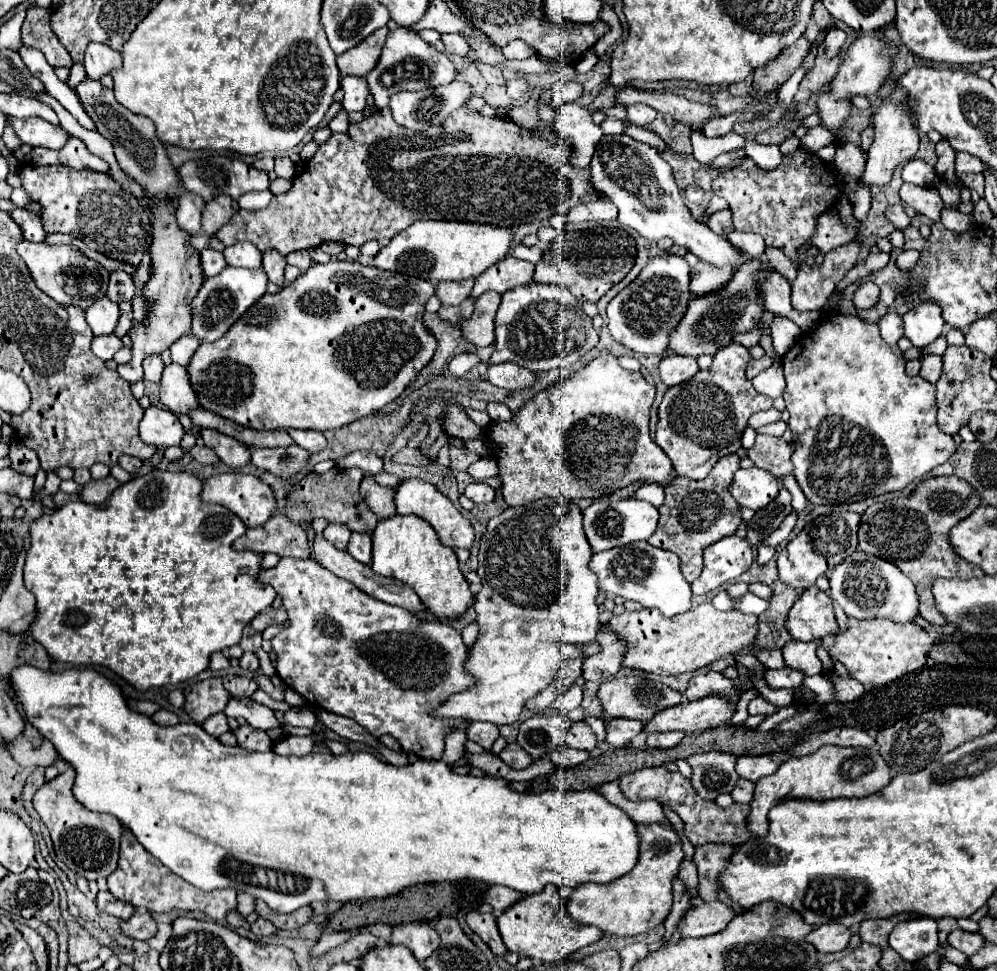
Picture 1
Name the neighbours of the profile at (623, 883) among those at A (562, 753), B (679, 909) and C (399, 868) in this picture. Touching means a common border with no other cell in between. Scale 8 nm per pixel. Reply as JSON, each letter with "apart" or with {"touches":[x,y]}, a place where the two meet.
{"A":"apart","B":{"touches":[672,900]},"C":{"touches":[624,873]}}

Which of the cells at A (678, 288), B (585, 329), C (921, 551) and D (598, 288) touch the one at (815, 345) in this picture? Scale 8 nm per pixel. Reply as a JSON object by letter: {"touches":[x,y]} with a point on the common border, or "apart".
{"A":"apart","B":"apart","C":{"touches":[919,479]},"D":"apart"}

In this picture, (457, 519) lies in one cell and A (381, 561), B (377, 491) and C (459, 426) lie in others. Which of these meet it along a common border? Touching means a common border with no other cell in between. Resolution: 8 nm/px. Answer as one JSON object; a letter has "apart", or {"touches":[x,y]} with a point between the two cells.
{"A":{"touches":[431,527]},"B":{"touches":[394,501]},"C":"apart"}

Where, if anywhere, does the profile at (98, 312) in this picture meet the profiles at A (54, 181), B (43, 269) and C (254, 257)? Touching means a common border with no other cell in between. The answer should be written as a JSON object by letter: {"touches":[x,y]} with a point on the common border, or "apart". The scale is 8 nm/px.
{"A":"apart","B":{"touches":[95,302]},"C":"apart"}

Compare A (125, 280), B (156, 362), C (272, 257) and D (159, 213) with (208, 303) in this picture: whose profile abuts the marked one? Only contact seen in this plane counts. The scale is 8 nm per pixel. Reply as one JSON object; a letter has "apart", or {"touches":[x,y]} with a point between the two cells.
{"A":"apart","B":"apart","C":{"touches":[265,273]},"D":{"touches":[190,305]}}

